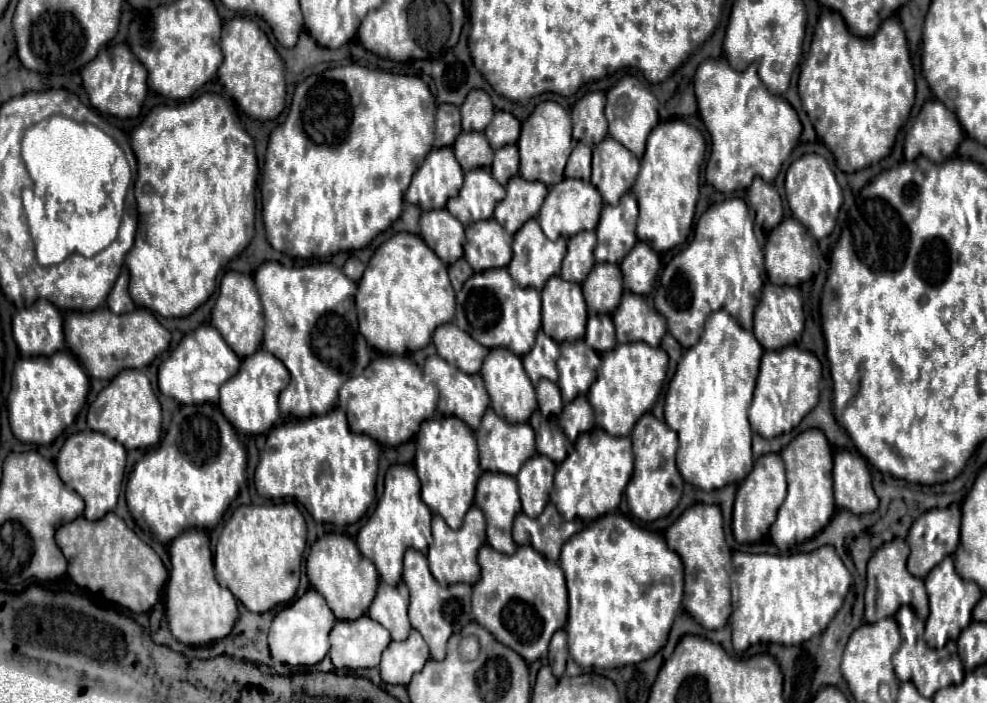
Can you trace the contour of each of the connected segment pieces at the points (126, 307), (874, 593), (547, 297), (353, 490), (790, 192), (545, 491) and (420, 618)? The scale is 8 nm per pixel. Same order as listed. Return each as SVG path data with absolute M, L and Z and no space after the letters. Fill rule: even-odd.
M123 267L121 273L119 273L119 277L117 277L117 281L115 281L113 291L111 291L109 297L107 297L107 305L109 305L111 311L115 311L115 313L135 311L135 303L133 303L133 299L129 297L127 287L129 287L129 271Z
M893 539L891 543L885 543L871 557L867 565L867 589L865 589L865 621L867 623L893 617L903 605L911 607L921 619L927 619L929 615L927 591L925 591L923 579L917 579L907 571L907 557L909 557L909 547L905 539Z
M551 277L543 291L543 331L557 343L575 343L585 337L587 307L579 283L567 283L561 277Z
M343 409L323 417L283 423L267 435L265 451L255 471L255 487L265 499L297 499L317 523L351 525L373 503L380 449L369 435L357 435L349 429Z
M809 153L791 163L785 177L785 195L793 217L799 219L799 223L803 223L815 239L823 239L833 231L837 223L837 213L843 205L843 193L835 179L833 169L821 155Z
M535 455L535 459L529 459L519 475L519 497L523 505L523 513L529 517L539 517L549 501L549 491L553 489L553 475L555 475L555 463L545 455Z
M407 551L405 553L405 567L403 567L403 581L409 587L411 593L411 603L409 603L409 619L411 627L417 629L423 639L427 639L427 645L431 649L431 659L439 661L445 659L445 645L447 639L459 631L463 625L469 623L471 619L471 585L467 583L457 583L451 587L441 587L435 583L427 557L421 551Z

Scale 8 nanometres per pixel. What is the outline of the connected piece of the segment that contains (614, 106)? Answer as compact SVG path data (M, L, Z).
M623 77L607 93L605 115L607 115L607 121L609 121L609 135L615 141L623 143L631 153L635 153L637 157L641 157L643 151L645 151L645 141L647 141L649 131L659 123L657 99L653 97L653 93L649 89L645 89L643 83L637 77Z

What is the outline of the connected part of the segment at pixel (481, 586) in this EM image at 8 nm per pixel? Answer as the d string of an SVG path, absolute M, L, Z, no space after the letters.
M489 545L479 549L479 565L481 579L473 585L477 621L529 663L545 657L551 635L567 623L567 589L561 567L545 561L533 547L519 547L513 555L505 555Z

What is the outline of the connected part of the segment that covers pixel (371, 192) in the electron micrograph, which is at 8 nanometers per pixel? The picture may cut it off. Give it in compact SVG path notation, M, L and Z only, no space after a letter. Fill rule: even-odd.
M345 65L345 67L327 69L321 77L311 77L311 79L303 81L301 85L297 85L285 123L279 125L277 129L273 129L273 133L271 133L260 181L263 225L265 225L267 241L273 245L273 249L277 249L289 257L313 259L313 257L329 257L339 251L367 247L381 231L385 231L401 215L403 195L411 183L411 175L417 171L417 167L423 163L425 155L433 147L435 109L437 109L437 103L423 79L413 77L413 75L385 73L379 69L374 71L368 67L361 67L361 65Z

